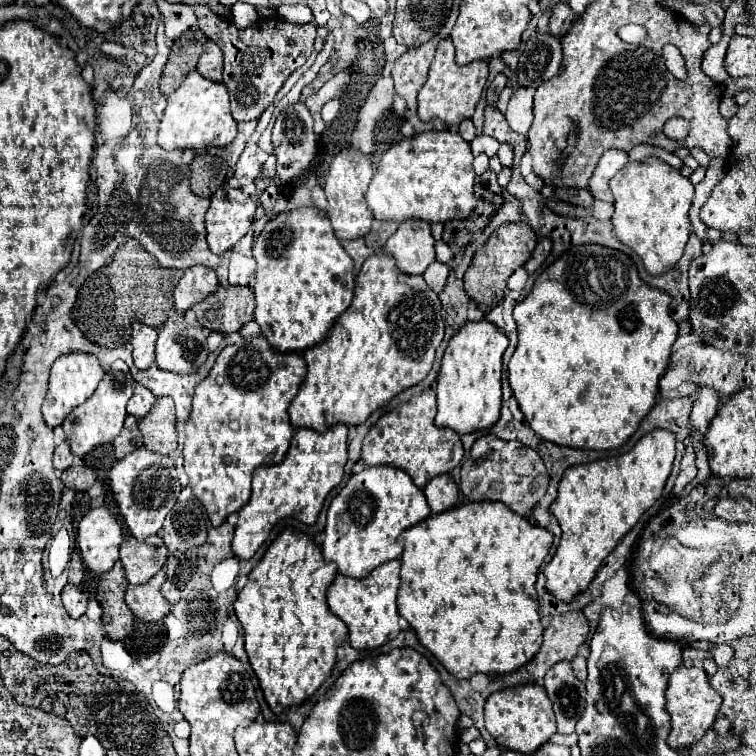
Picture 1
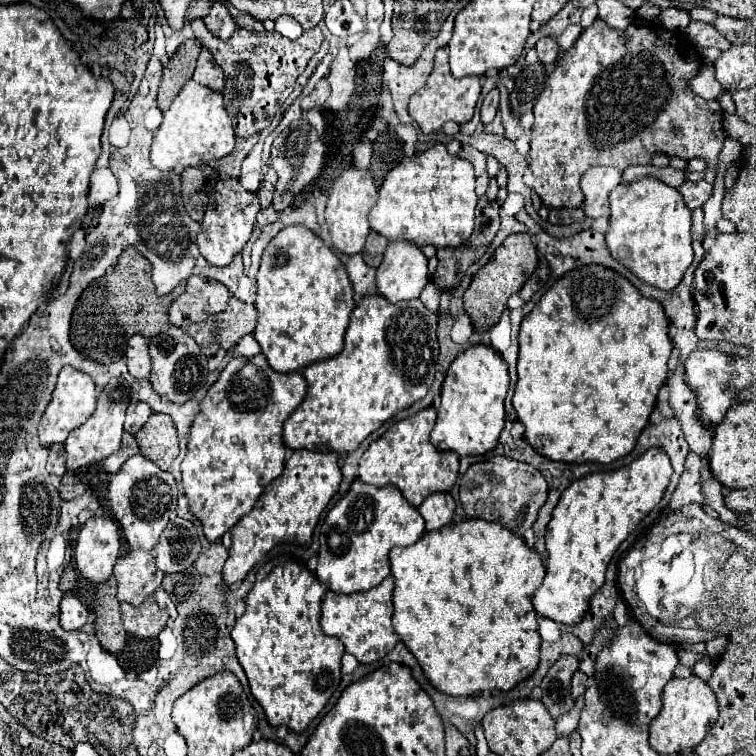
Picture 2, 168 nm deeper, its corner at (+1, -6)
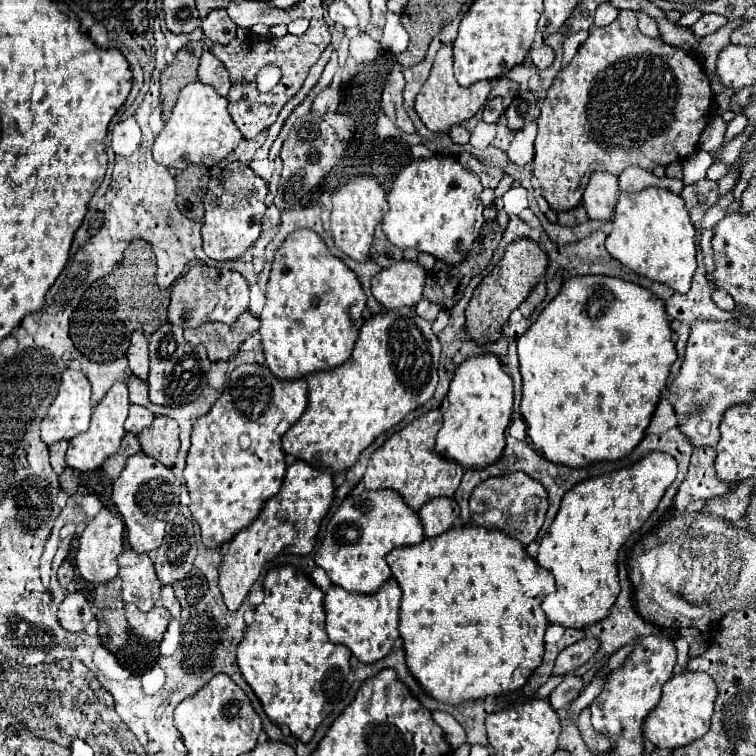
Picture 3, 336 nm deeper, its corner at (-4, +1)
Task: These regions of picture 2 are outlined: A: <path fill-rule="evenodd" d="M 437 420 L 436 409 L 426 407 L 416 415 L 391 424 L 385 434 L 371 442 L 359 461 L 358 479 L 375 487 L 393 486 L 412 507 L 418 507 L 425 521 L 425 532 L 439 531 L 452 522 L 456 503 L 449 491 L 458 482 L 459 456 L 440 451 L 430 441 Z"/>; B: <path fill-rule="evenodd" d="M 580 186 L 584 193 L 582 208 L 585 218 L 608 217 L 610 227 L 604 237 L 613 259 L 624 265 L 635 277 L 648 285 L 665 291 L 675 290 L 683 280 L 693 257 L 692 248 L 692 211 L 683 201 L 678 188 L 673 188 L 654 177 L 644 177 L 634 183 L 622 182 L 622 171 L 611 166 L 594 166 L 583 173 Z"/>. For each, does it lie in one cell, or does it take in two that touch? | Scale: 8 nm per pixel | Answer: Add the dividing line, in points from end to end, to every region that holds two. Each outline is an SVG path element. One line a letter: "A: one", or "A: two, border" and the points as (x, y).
A: two, border (448, 492), (429, 494), (420, 503), (419, 507)
B: two, border (621, 181), (608, 195), (609, 217)

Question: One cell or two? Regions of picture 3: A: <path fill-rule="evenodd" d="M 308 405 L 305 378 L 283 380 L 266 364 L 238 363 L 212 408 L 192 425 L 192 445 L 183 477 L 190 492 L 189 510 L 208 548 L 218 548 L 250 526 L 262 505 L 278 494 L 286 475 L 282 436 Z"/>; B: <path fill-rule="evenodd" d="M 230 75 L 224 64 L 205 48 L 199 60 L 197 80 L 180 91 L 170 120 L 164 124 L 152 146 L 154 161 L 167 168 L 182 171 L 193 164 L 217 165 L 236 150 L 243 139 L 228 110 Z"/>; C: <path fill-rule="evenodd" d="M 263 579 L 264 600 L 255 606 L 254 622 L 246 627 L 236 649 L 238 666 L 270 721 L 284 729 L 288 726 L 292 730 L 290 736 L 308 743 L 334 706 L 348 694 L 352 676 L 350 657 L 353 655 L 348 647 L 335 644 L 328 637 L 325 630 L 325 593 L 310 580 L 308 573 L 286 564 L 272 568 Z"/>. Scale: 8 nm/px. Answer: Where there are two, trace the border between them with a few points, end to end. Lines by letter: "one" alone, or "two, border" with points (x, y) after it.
A: one
B: two, border (197, 79), (211, 85), (221, 95), (226, 97)
C: one

